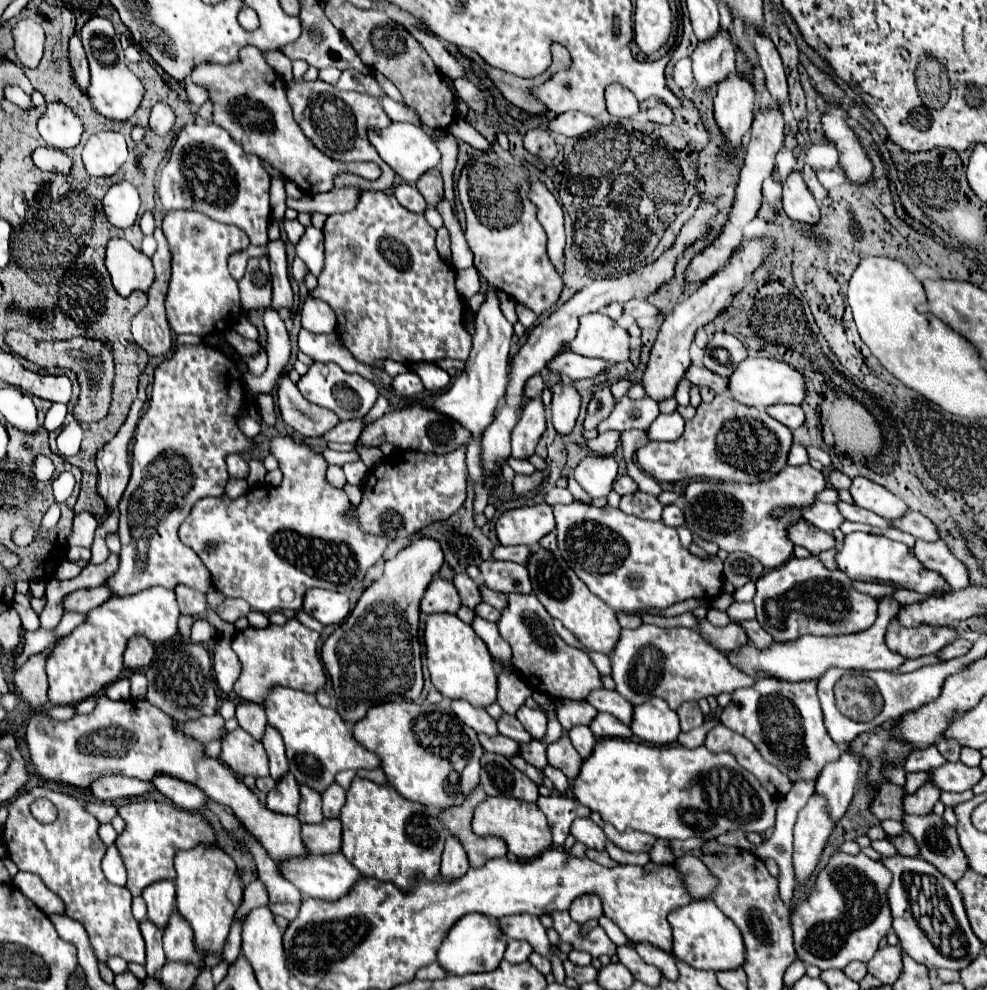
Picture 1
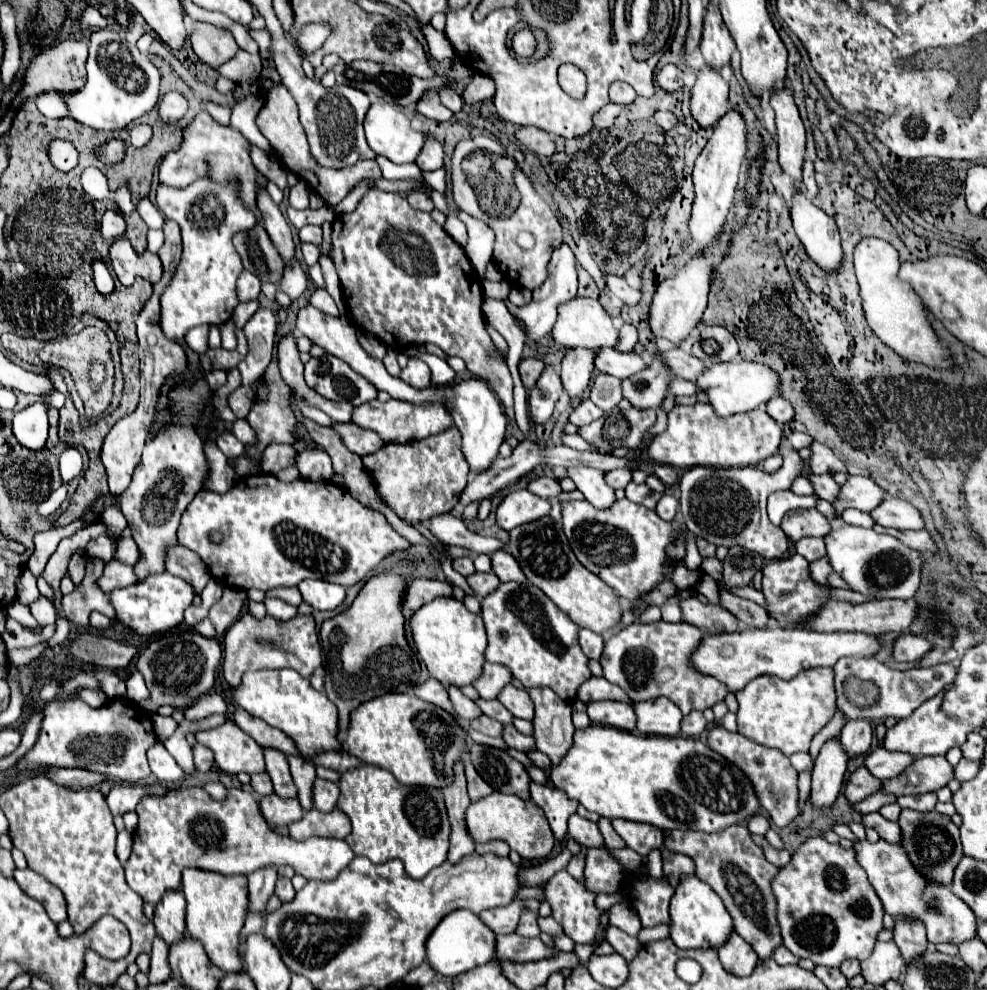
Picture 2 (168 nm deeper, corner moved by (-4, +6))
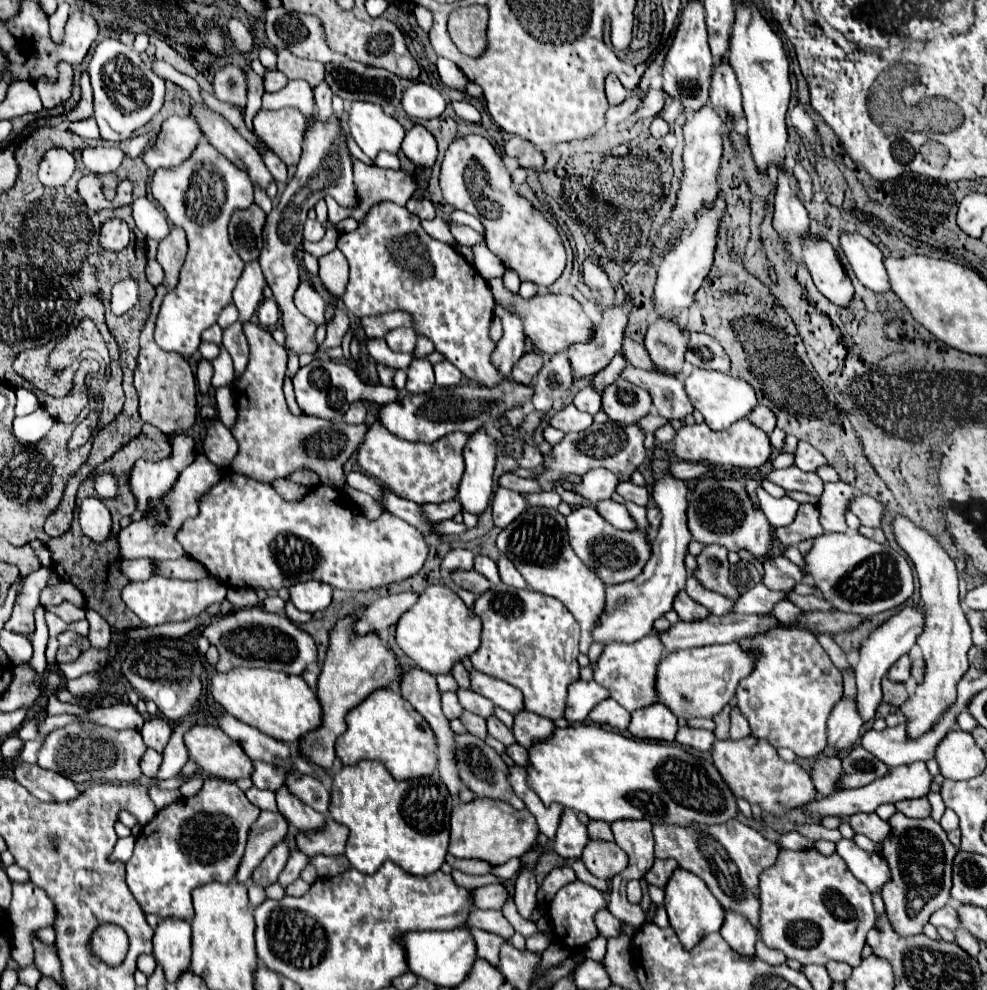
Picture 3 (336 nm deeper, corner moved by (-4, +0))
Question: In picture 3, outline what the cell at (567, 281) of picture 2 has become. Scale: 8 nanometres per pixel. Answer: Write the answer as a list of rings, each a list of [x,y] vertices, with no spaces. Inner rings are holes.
[[[496,306],[494,314],[502,318],[504,336],[496,344],[490,358],[492,358],[492,366],[504,378],[510,378],[510,370],[512,370],[514,362],[524,354],[524,334],[522,334],[522,328],[520,328],[520,320],[516,320],[516,316],[512,316],[510,312],[504,312],[500,306]]]

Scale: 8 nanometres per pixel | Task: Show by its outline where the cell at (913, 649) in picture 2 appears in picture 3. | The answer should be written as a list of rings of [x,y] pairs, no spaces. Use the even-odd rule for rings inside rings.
[[[902,656],[890,670],[888,670],[888,680],[892,680],[892,682],[906,682],[908,678],[910,678],[910,660],[908,660],[908,656]]]

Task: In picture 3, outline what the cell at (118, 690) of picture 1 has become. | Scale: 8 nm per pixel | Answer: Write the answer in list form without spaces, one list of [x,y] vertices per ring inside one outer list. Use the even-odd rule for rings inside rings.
[[[34,718],[29,723],[24,723],[18,730],[18,736],[24,741],[33,740],[37,737],[37,726]]]

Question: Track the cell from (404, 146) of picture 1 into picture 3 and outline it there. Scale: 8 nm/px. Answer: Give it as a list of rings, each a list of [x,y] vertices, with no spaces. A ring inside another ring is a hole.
[[[352,102],[348,108],[348,128],[350,136],[368,158],[376,158],[380,150],[396,154],[404,138],[400,122],[368,102]]]

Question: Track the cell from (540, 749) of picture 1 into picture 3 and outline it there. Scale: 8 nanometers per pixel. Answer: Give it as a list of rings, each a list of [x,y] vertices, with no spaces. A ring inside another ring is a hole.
[[[490,716],[486,718],[486,724],[488,724],[488,734],[494,736],[496,740],[500,740],[504,746],[512,746],[516,740],[512,740],[512,732],[510,728],[506,728],[496,716]]]

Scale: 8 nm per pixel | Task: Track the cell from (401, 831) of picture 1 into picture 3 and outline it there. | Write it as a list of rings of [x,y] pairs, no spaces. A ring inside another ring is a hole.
[[[360,760],[352,766],[342,766],[332,776],[330,796],[332,798],[328,814],[338,824],[348,826],[350,836],[346,842],[346,858],[356,870],[372,874],[376,872],[376,868],[380,868],[380,864],[392,860],[414,876],[426,876],[440,870],[440,866],[444,864],[444,856],[448,852],[448,816],[452,812],[452,796],[448,788],[444,788],[438,770],[430,776],[398,782],[384,768],[384,764],[376,760]]]

